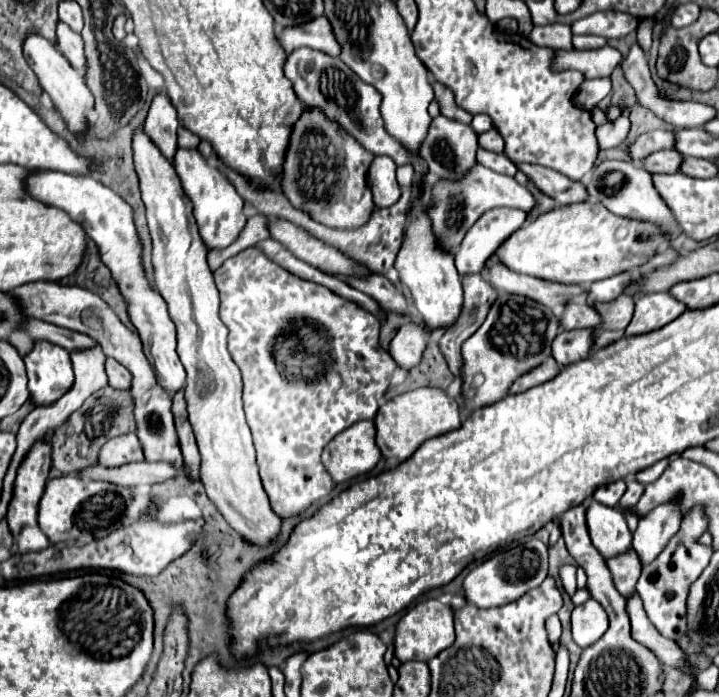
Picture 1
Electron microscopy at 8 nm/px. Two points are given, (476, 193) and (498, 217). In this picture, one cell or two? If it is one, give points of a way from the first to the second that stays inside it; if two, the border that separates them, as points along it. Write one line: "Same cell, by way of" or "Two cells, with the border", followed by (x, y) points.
Two cells, with the border (454, 253), (456, 253), (461, 245), (465, 234), (487, 210), (498, 207), (517, 208), (517, 210), (522, 210), (530, 216)

